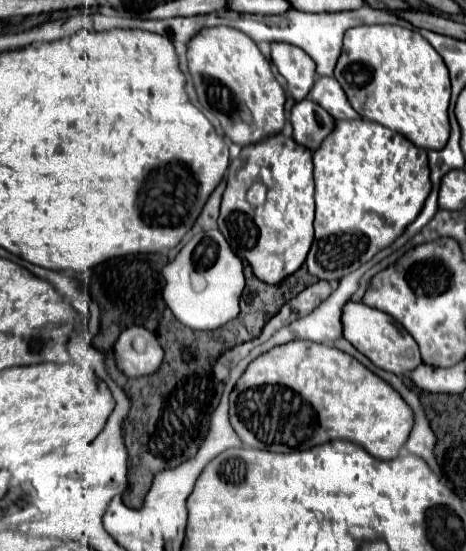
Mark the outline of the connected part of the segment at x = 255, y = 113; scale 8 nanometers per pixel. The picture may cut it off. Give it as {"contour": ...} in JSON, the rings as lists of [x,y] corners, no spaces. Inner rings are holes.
{"contour":[[[232,27],[202,29],[188,45],[188,69],[202,109],[216,115],[224,129],[224,143],[232,139],[246,147],[282,131],[286,123],[284,89],[276,81],[268,59],[242,31]],[[244,109],[248,109],[248,121],[242,117]]]}

